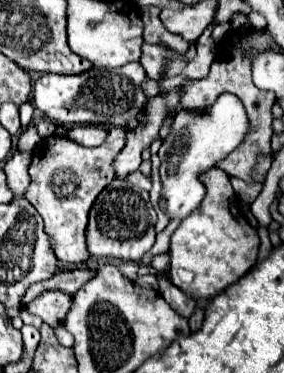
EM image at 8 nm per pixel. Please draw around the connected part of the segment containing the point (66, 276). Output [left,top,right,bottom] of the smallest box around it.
[23,269,97,305]

